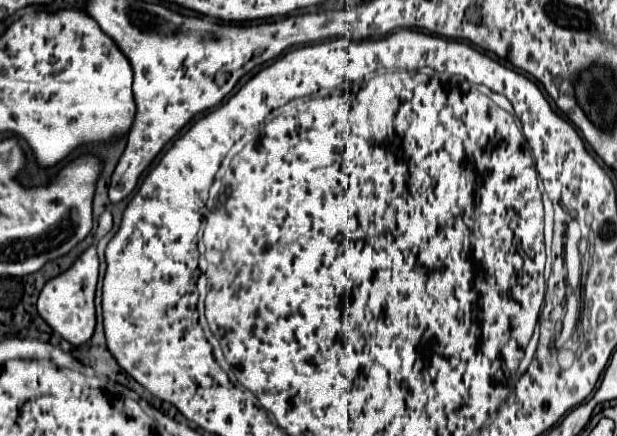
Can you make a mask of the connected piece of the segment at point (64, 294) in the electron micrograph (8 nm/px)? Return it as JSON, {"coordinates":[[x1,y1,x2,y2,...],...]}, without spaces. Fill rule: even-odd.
{"coordinates":[[91,245,65,273,45,283,39,299,37,299,37,311,47,321,51,329,55,329,65,341,71,345,83,345,93,337,95,331,95,285,97,285,97,273,99,273,99,259,95,245]]}

